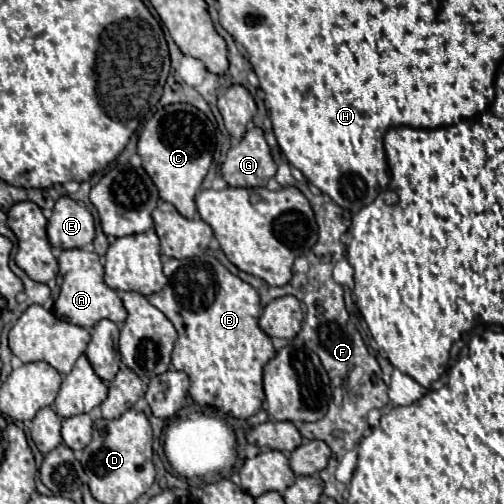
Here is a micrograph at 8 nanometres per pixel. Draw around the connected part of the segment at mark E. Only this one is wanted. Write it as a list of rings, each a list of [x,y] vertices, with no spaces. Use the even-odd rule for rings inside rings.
[[[62,196],[54,206],[46,230],[54,250],[84,248],[94,240],[94,216],[86,206],[70,196]]]

